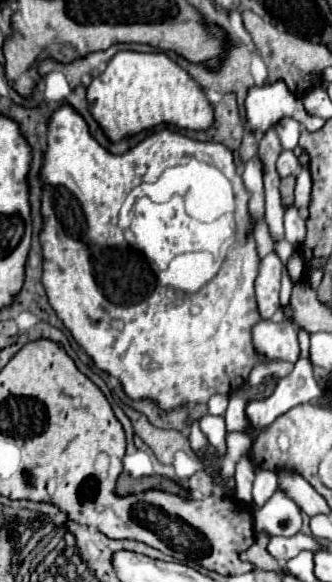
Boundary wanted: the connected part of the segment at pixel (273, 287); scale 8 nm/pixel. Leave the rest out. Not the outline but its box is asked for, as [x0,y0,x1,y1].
[255,252,282,318]

